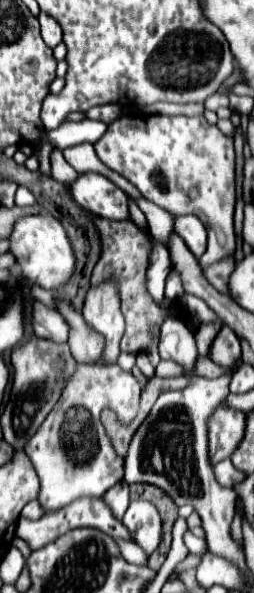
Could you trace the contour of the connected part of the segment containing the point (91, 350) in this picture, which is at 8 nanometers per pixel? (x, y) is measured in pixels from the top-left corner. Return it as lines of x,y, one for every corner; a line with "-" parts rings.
58,301
58,311
64,315
64,319
68,319
68,323
72,323
72,339
68,341
72,357
76,361
96,363
96,359
100,359
104,339
100,339
100,335
96,335
94,331
88,331
88,327
84,327
82,315
74,311
68,303

